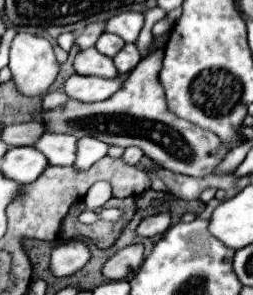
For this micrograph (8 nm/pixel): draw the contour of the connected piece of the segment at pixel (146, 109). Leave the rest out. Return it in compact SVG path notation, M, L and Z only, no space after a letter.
M163 49L153 51L147 59L143 59L125 81L125 87L117 91L107 101L101 103L81 103L69 101L61 109L47 111L43 115L43 123L49 127L51 133L69 133L77 137L97 137L107 145L121 145L121 147L141 147L147 157L157 161L163 169L181 175L205 177L215 171L215 167L223 161L229 153L229 147L211 131L205 131L167 109L163 87L157 79L161 69Z

